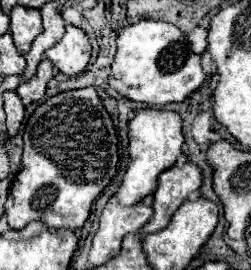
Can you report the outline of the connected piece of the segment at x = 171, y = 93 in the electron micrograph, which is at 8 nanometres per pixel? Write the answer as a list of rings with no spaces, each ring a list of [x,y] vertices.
[[[140,20],[120,30],[116,40],[116,56],[112,62],[110,86],[134,102],[164,106],[168,102],[184,102],[196,92],[208,74],[202,72],[200,56],[190,50],[186,34],[164,20]]]

